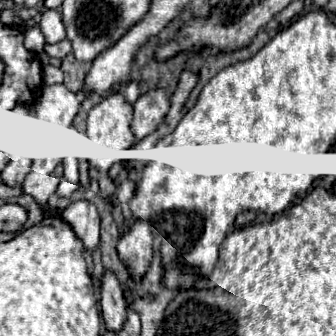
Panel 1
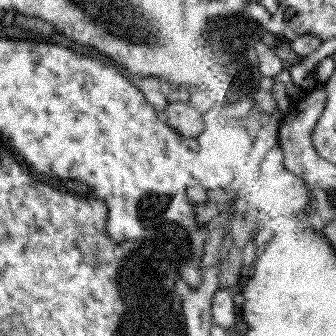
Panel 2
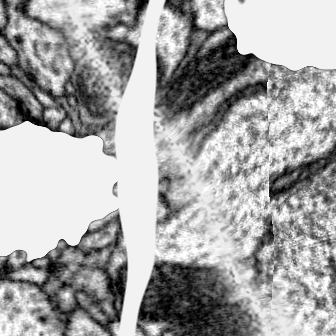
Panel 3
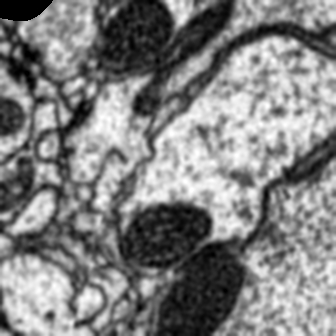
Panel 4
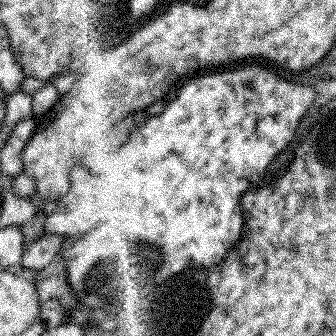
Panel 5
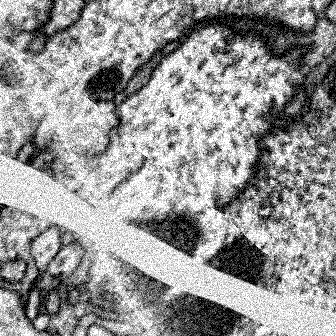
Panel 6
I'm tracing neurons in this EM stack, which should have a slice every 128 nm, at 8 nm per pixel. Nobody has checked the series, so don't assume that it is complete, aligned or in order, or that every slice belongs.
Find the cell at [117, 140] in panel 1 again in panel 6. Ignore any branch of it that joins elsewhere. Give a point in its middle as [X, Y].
[125, 157]

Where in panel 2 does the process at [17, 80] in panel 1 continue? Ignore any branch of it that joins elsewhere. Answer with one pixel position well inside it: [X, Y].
[331, 191]

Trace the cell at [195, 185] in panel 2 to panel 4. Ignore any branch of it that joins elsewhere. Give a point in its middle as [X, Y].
[87, 223]

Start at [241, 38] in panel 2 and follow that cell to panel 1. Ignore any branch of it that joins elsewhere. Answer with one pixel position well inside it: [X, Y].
[95, 13]

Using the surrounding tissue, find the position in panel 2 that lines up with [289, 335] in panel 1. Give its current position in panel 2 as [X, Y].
[67, 288]

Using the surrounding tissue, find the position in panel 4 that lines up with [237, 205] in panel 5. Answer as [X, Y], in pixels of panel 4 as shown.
[272, 196]

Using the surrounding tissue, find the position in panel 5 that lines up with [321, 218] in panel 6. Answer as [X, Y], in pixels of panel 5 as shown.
[308, 276]

